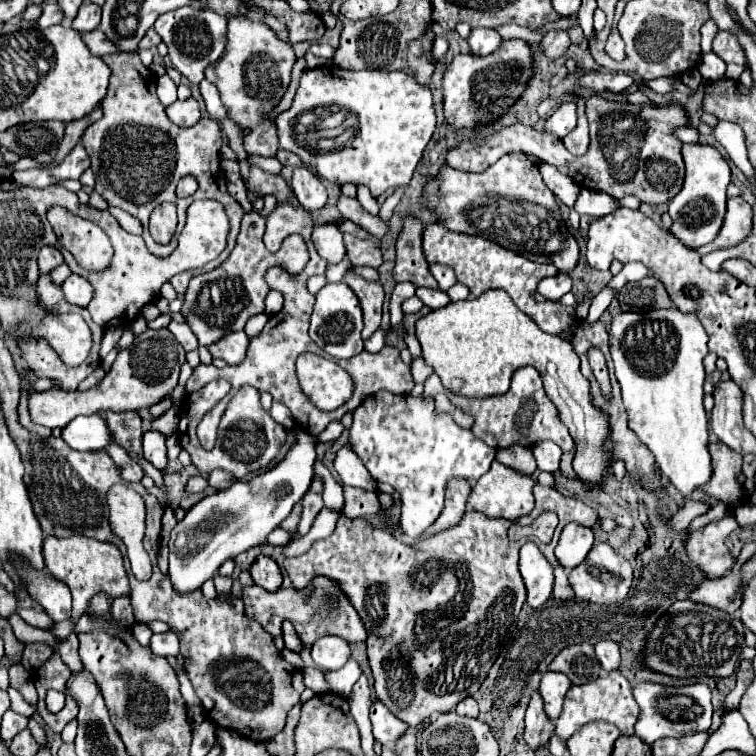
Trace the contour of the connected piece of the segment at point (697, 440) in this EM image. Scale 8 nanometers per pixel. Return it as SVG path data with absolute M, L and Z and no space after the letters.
M677 308L653 310L647 314L621 312L611 318L609 348L615 362L615 376L621 384L623 402L629 414L629 428L639 440L653 452L655 462L663 476L681 492L691 496L697 488L711 478L711 454L709 454L709 416L703 408L703 382L705 368L703 358L707 356L707 332L693 314L683 314Z

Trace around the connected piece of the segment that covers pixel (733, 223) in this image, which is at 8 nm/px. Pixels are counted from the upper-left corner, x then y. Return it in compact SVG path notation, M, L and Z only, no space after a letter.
M741 196L729 198L727 200L727 214L725 214L723 228L719 232L719 238L715 238L715 242L711 242L707 246L697 248L699 254L709 254L711 250L739 244L751 232L751 218L753 218L751 206Z

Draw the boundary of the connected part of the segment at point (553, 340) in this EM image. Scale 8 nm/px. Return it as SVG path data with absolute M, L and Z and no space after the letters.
M487 290L479 298L467 298L463 302L451 302L447 308L439 308L429 312L417 322L417 338L423 348L425 362L439 374L443 384L451 391L469 396L469 398L485 398L495 394L505 394L510 388L511 374L513 370L531 364L539 370L547 396L555 404L561 422L567 426L569 434L575 440L575 458L573 458L573 470L577 478L589 488L601 488L603 480L611 472L611 450L607 448L607 440L611 434L609 426L609 414L593 406L591 402L591 386L589 380L579 370L579 356L573 350L573 344L569 340L563 340L559 336L551 336L543 332L525 312L521 312L511 296L505 290Z

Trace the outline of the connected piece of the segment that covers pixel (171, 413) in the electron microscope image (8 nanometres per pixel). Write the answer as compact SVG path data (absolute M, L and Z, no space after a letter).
M169 408L165 414L155 418L149 428L157 430L157 432L161 432L165 436L171 436L177 430L177 422L179 422L179 410L177 408Z

